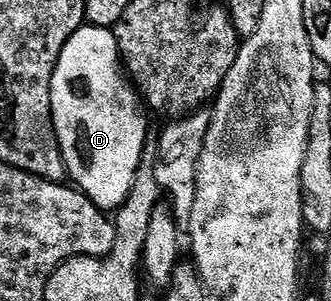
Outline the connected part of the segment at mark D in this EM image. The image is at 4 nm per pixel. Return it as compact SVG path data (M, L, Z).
M85 23L81 25L80 30L68 40L66 47L62 47L62 55L56 64L54 79L50 87L50 103L52 104L52 126L56 129L56 138L60 144L64 162L68 168L68 177L70 178L71 184L79 189L81 193L85 193L100 209L105 211L115 211L119 209L122 202L126 199L126 195L130 195L130 187L134 183L134 175L140 166L142 151L144 150L146 139L150 136L150 129L148 129L149 114L146 112L146 106L140 94L136 92L131 80L129 80L127 76L122 75L120 48L116 42L116 34L112 29L103 29L97 25Z

